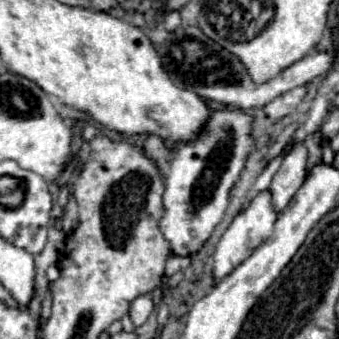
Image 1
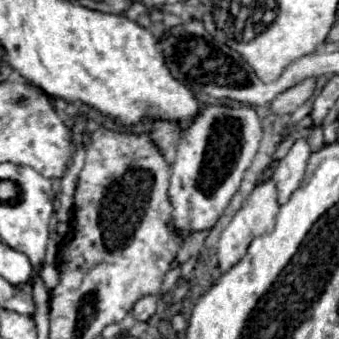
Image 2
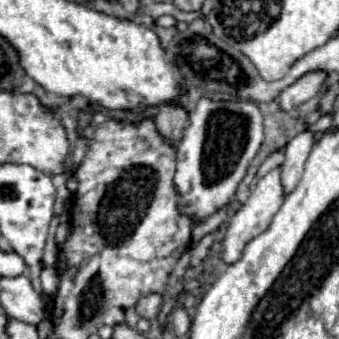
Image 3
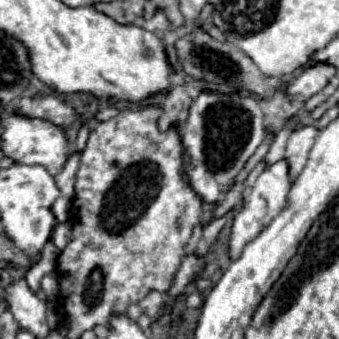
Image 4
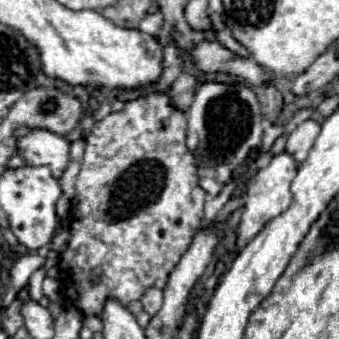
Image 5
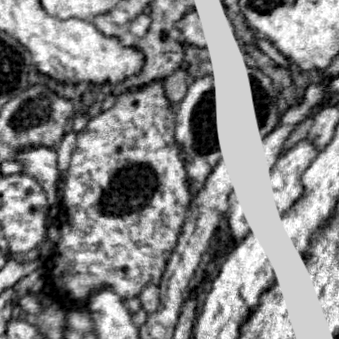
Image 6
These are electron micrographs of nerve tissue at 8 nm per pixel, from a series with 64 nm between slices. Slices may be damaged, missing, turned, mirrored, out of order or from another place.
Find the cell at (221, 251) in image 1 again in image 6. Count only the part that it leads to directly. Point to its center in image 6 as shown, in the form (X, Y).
(281, 188)

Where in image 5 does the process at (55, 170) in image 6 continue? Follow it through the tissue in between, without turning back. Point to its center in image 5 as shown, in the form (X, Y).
(40, 149)

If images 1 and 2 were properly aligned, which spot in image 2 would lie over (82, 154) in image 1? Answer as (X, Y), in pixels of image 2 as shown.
(82, 154)

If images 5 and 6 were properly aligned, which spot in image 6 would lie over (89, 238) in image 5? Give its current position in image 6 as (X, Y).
(77, 243)

